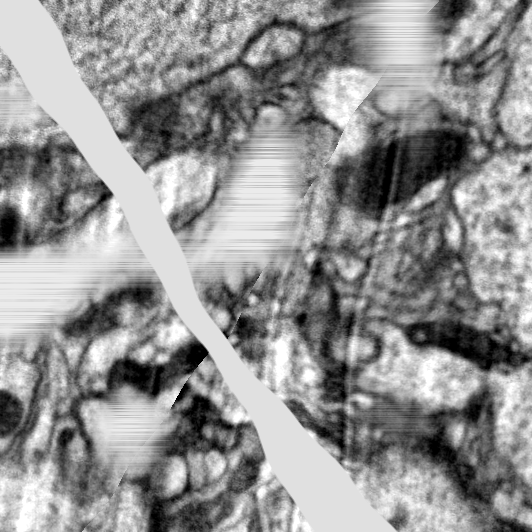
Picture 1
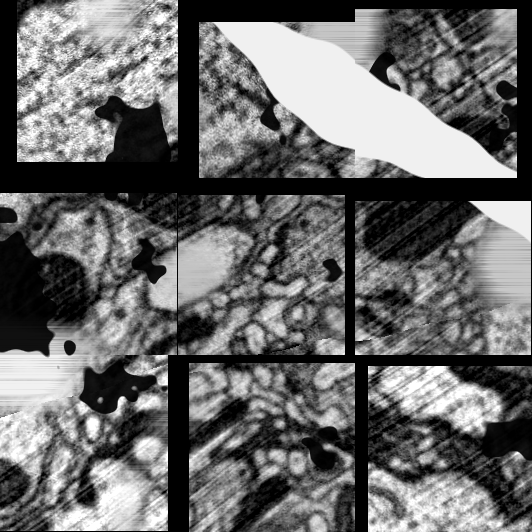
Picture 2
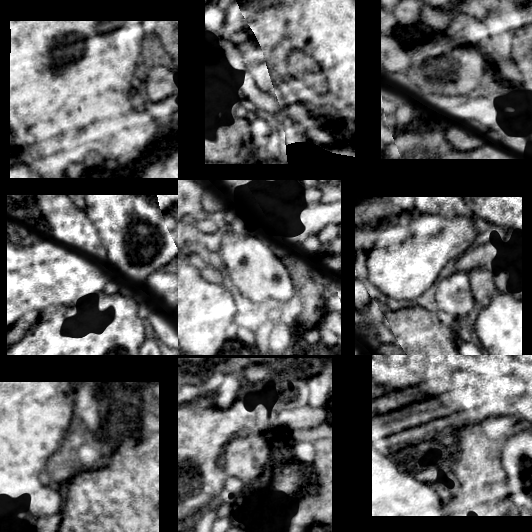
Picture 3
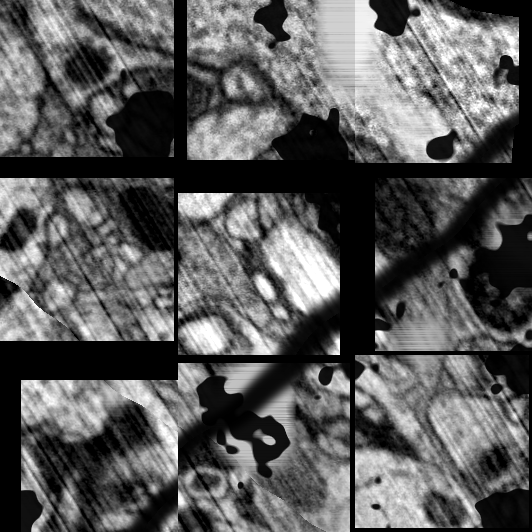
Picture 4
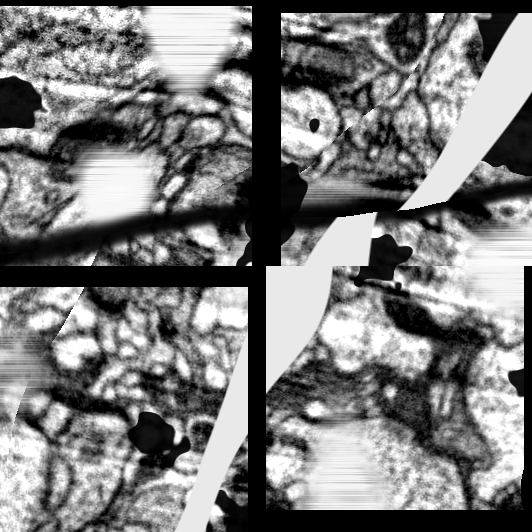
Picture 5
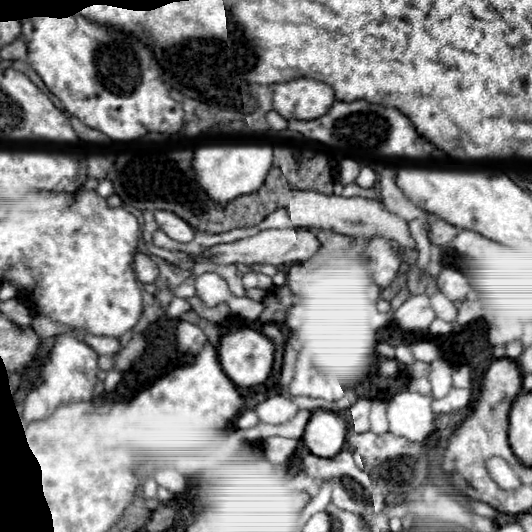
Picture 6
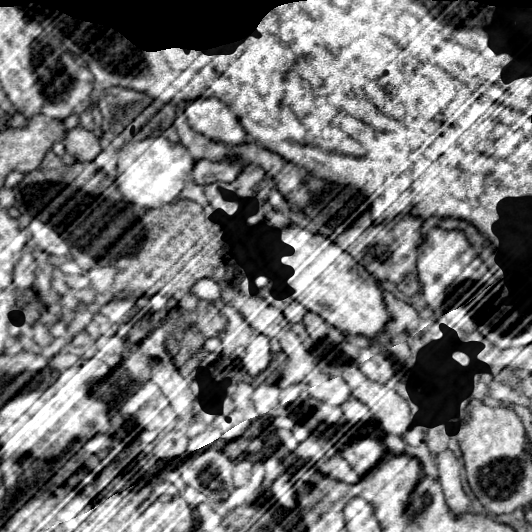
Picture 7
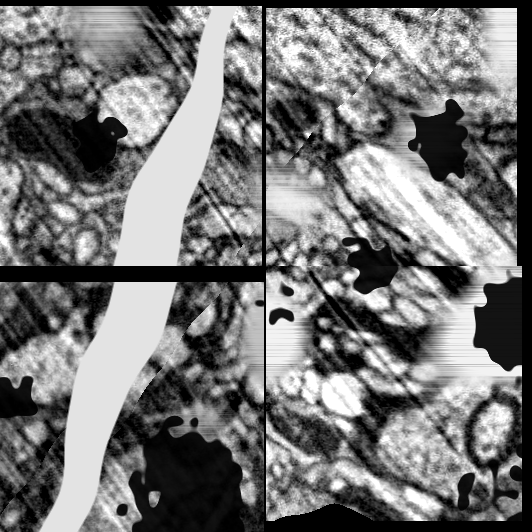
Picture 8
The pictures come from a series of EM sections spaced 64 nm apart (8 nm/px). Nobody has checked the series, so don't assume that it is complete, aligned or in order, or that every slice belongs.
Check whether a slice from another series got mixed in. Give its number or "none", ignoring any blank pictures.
none

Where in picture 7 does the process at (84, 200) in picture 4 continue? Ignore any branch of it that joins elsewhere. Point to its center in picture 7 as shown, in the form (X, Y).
(50, 241)

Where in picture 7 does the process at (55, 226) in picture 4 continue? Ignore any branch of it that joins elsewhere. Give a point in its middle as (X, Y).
(25, 272)

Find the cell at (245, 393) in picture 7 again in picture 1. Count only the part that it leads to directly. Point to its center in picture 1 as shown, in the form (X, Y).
(206, 369)

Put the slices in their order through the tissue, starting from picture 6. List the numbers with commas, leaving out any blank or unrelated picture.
6, 8, 1, 7, 2, 5, 3, 4

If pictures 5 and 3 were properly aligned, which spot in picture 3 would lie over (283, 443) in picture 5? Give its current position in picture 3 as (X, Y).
(247, 434)

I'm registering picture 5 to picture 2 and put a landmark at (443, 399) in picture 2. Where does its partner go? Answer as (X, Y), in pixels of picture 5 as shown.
(383, 350)

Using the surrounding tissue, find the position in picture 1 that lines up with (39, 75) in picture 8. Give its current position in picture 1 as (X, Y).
(432, 94)

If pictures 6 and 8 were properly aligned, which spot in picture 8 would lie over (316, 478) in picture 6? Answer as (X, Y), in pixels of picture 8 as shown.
(249, 427)

